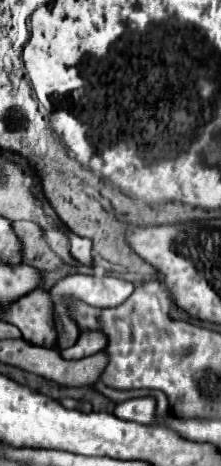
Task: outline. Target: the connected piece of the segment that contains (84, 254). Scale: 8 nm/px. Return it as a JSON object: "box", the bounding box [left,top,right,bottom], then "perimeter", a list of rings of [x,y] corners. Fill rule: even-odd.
{"box":[69,234,91,264],"perimeter":[[[69,234],[71,240],[71,254],[75,260],[79,260],[81,264],[91,264],[91,240],[89,238],[81,238],[77,234]]]}

